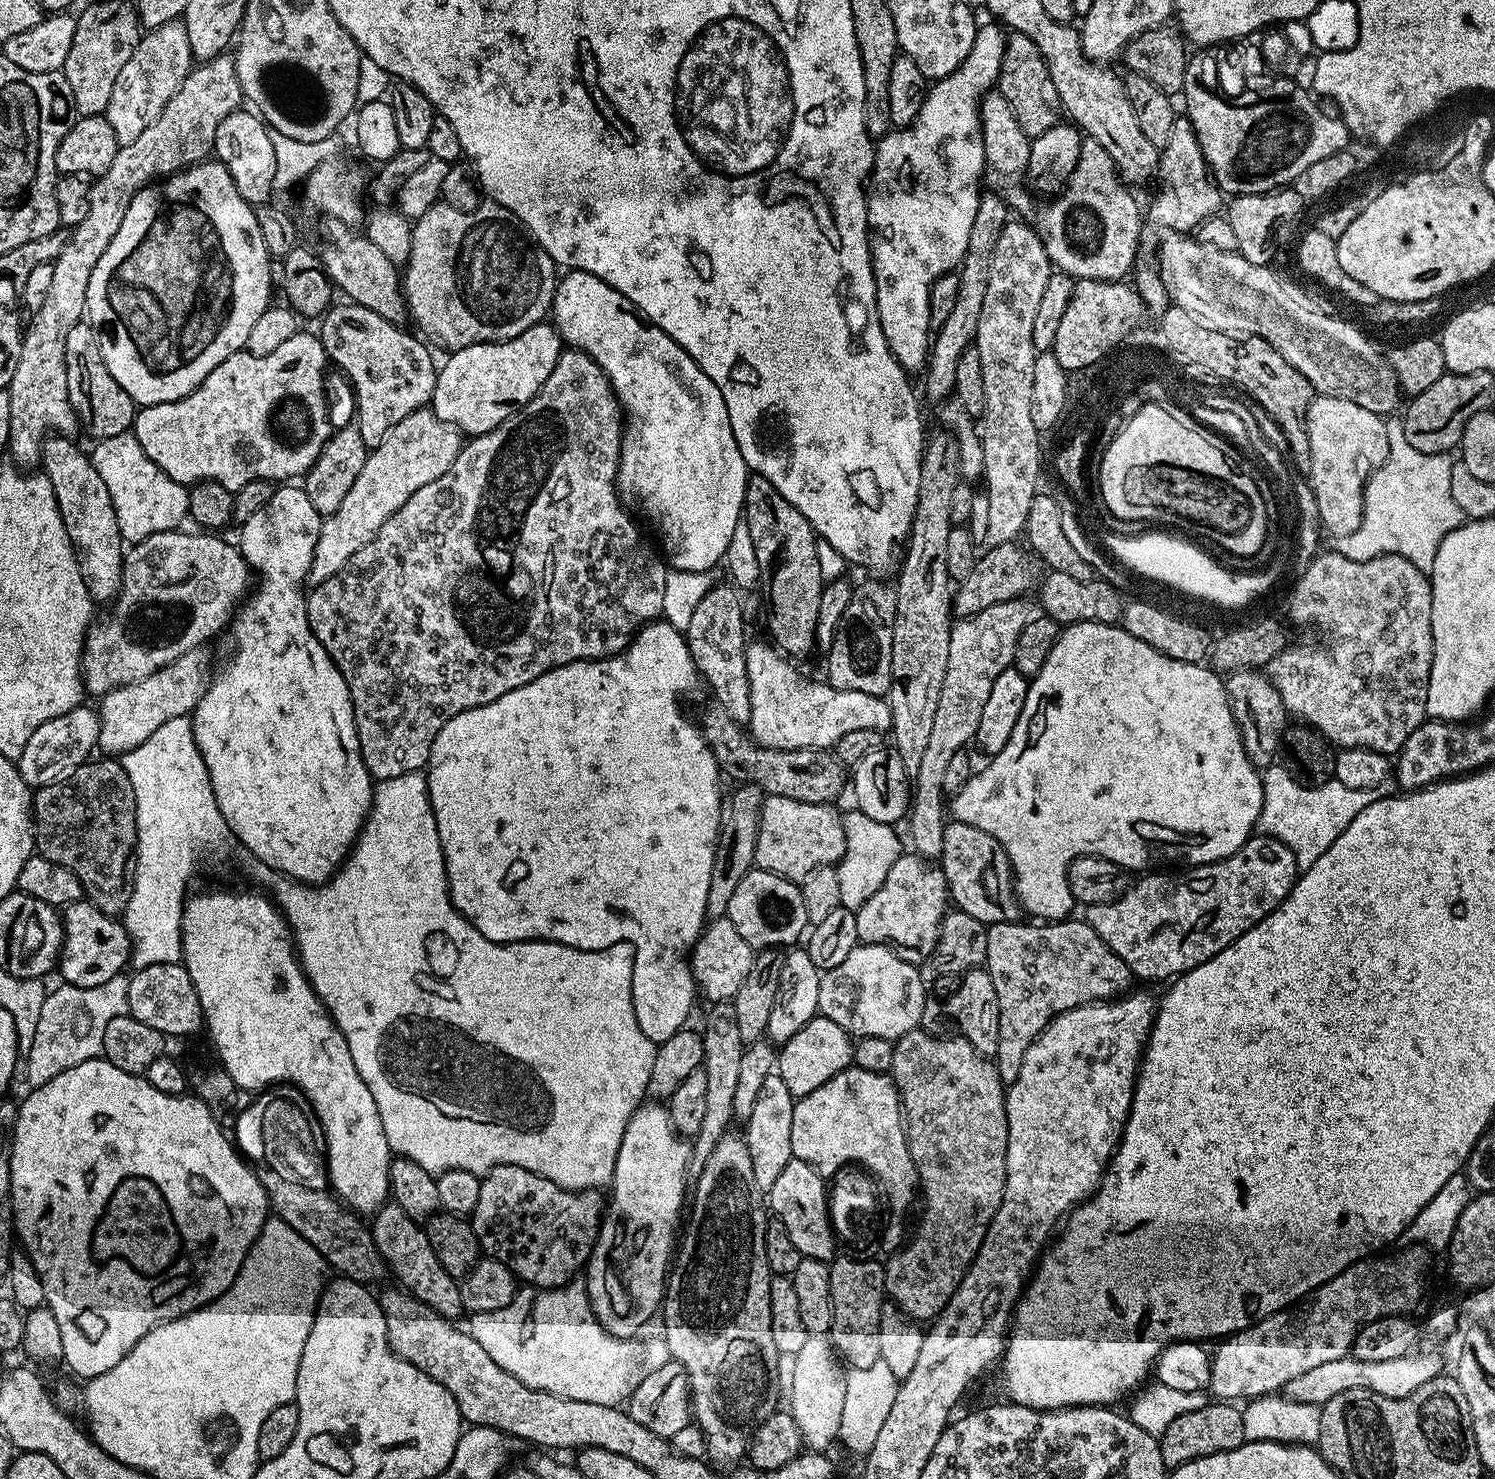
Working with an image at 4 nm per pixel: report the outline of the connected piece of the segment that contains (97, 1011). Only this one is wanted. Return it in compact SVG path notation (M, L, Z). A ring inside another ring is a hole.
M121 974L102 982L102 986L74 986L61 983L47 993L38 1017L34 1042L31 1043L29 1062L29 1085L32 1088L58 1078L62 1070L78 1066L87 1060L97 1059L103 1053L106 1026L119 1015L128 1015L128 976Z

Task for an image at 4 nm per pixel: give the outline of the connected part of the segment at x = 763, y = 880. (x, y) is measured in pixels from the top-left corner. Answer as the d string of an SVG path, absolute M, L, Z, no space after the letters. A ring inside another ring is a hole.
M755 866L746 874L746 878L742 878L742 882L738 882L731 895L727 918L734 922L738 934L742 934L742 938L746 938L746 942L750 942L754 950L783 949L784 944L795 945L799 941L796 939L800 935L801 939L809 927L806 902L802 898L800 884Z

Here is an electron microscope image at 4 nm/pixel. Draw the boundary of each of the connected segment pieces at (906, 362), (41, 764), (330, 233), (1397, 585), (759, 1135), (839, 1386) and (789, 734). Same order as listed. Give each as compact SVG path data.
M981 23L977 27L976 41L970 50L970 54L966 54L962 66L958 66L958 70L954 70L954 74L935 81L929 87L926 98L922 102L922 110L918 110L918 118L914 118L914 122L909 124L907 128L896 128L891 132L887 132L874 148L872 174L866 184L866 195L868 198L868 231L870 233L872 269L874 270L874 282L876 283L878 318L882 322L882 334L886 334L886 342L890 346L894 358L904 367L905 372L909 374L915 374L916 371L919 373L928 363L930 333L933 331L933 326L930 322L930 290L934 286L934 282L938 278L942 278L942 274L959 269L966 254L966 246L970 242L970 229L974 223L974 214L978 214L978 202L982 195L980 180L982 184L986 176L982 126L980 125L980 102L984 99L987 92L993 91L994 85L1000 79L1002 58L1004 57L1004 42L1006 39L1005 29L999 23L988 23L992 24Z
M81 706L58 718L50 718L50 722L42 722L42 726L38 726L34 734L30 734L30 742L26 742L22 750L18 761L22 778L33 790L50 786L54 782L62 782L70 778L70 774L74 774L78 766L88 763L99 743L100 718L93 709L91 712L87 706Z
M329 219L328 229L324 236L330 243L322 251L324 268L328 272L333 285L345 292L347 299L353 304L366 306L366 310L374 310L382 314L392 324L403 325L408 316L408 303L404 301L404 290L402 287L402 276L398 266L374 246L367 235L352 236L353 229L341 220Z
M1335 550L1321 551L1309 562L1304 572L1299 573L1296 589L1288 600L1288 616L1296 624L1305 624L1308 628L1320 631L1320 640L1308 640L1305 644L1289 643L1266 667L1266 675L1278 690L1286 710L1297 721L1322 733L1329 744L1341 748L1369 748L1385 754L1399 753L1400 747L1418 730L1428 716L1426 710L1426 690L1430 682L1430 666L1432 665L1432 631L1430 630L1430 606L1432 605L1432 582L1425 571L1414 562L1401 556L1375 556L1369 560L1351 560Z
M774 1070L765 1079L758 1099L754 1101L754 1111L750 1118L743 1123L742 1135L750 1150L750 1163L754 1165L754 1182L761 1190L772 1188L782 1175L782 1170L786 1170L788 1163L794 1159L790 1146L790 1129L794 1123L796 1101L797 1097L790 1094L780 1073Z
M824 1335L808 1336L805 1345L802 1346L795 1358L793 1379L788 1386L788 1392L790 1392L790 1405L788 1405L788 1411L798 1425L801 1443L809 1451L824 1452L827 1451L827 1447L832 1442L834 1444L839 1437L843 1403L846 1402L847 1369L841 1362L831 1339Z
M771 643L752 644L745 647L746 670L750 678L750 718L747 727L750 735L763 748L823 748L831 749L842 738L854 730L877 728L887 733L892 726L892 714L887 699L882 696L862 694L858 690L838 690L827 682L819 684L816 680L804 680L791 659L785 658Z

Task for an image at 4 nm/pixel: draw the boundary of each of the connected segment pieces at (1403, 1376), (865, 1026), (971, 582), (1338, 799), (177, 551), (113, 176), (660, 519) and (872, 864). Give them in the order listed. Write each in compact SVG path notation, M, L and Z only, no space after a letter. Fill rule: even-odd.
M1417 1350L1402 1358L1389 1358L1386 1362L1362 1362L1351 1354L1329 1364L1306 1370L1306 1374L1298 1374L1298 1378L1286 1382L1282 1389L1285 1400L1293 1400L1299 1404L1319 1404L1330 1402L1342 1390L1374 1390L1374 1394L1382 1394L1385 1398L1406 1398L1406 1394L1414 1394L1418 1386L1426 1386L1443 1372L1444 1360L1436 1352Z
M881 944L856 945L854 950L834 970L823 973L820 977L818 990L819 1015L830 1018L830 1022L838 1022L853 1037L873 1036L886 1038L893 1042L905 1036L908 1032L915 1032L921 1027L920 1019L924 1016L924 988L926 981L920 977L919 967L894 954L892 949Z
M1009 542L1007 544L993 544L987 550L988 553L981 555L976 561L974 570L970 570L970 575L967 578L962 578L955 585L954 595L952 598L952 610L957 617L963 618L973 616L982 610L986 610L995 604L1001 604L1007 600L1027 597L1028 591L1035 589L1042 580L1042 565L1035 555L1027 547L1021 546L1019 543Z
M1272 766L1263 773L1264 797L1262 798L1262 810L1256 819L1256 828L1259 835L1278 838L1290 850L1296 859L1297 869L1303 870L1314 866L1330 846L1350 826L1352 818L1360 809L1376 801L1383 800L1393 795L1396 784L1393 779L1383 780L1378 786L1368 792L1352 792L1350 786L1342 786L1333 779L1325 784L1306 785L1292 777L1283 766Z
M173 530L171 532L159 532L158 534L150 534L150 538L135 541L125 551L124 569L122 570L122 582L120 583L120 592L117 594L114 603L111 605L112 613L95 621L88 629L88 636L84 640L84 652L80 656L80 674L84 677L85 693L94 694L93 697L99 698L105 696L110 690L121 688L122 686L130 686L130 682L142 682L142 678L147 678L149 674L154 674L154 670L162 670L162 666L166 666L170 662L174 662L174 658L182 658L182 654L186 654L190 650L207 645L211 636L219 634L220 630L229 625L233 619L234 610L239 609L244 603L250 592L250 585L254 580L254 573L248 564L244 561L244 555L240 553L239 547L235 543L227 544L223 540L223 535L209 534L204 530L192 530L196 532L184 532L185 530Z
M225 54L223 56L215 56L213 60L200 62L193 67L188 73L188 77L182 82L182 86L178 86L178 90L174 94L174 98L170 98L170 102L166 102L166 110L162 110L162 114L158 118L158 122L154 122L154 126L149 126L135 142L122 144L118 150L118 154L114 154L114 162L110 162L110 170L106 170L102 175L95 177L90 190L90 207L86 214L86 219L71 229L66 246L62 246L62 254L58 254L58 258L52 261L52 269L54 270L54 278L50 278L50 290L46 290L46 302L42 302L42 306L31 317L32 325L27 325L24 332L24 341L22 342L22 354L18 354L18 370L14 370L14 378L8 383L6 395L6 407L8 409L8 417L10 418L10 434L8 435L7 453L10 456L11 463L25 469L31 469L33 466L40 464L40 450L44 446L45 440L50 434L72 434L77 431L78 421L76 411L70 406L70 398L68 397L68 387L66 386L66 334L70 334L70 330L74 330L76 324L81 323L86 316L86 286L90 286L90 274L94 270L94 266L98 266L98 258L102 258L102 254L106 254L106 246L110 246L110 238L114 238L114 234L118 234L118 226L122 226L122 218L126 218L126 210L130 206L130 202L143 188L149 187L161 178L167 178L185 168L191 168L193 164L199 164L207 161L213 155L216 147L216 135L218 134L218 122L222 122L222 118L226 118L230 113L237 111L242 104L242 93L240 91L240 83L238 82L238 74L236 73L235 55Z
M568 270L557 279L556 293L550 309L550 320L557 334L560 335L561 341L569 349L590 354L590 358L594 358L594 362L598 362L598 366L602 366L602 370L608 375L608 381L612 384L612 391L615 392L616 398L620 402L622 416L626 421L622 428L620 465L616 475L616 491L620 497L620 503L629 509L641 508L644 511L645 518L652 523L653 530L660 535L661 545L659 544L659 547L662 552L662 547L664 547L665 553L663 552L663 555L666 557L667 563L675 571L706 572L715 569L715 564L718 563L719 565L725 559L734 528L742 516L744 491L750 477L750 469L738 450L738 442L734 438L734 430L730 426L730 414L726 414L726 402L722 402L722 394L718 390L718 386L714 386L714 382L710 382L710 378L706 378L706 374L696 365L694 358L690 358L690 354L686 354L686 350L682 350L682 346L678 346L678 342L674 342L674 338L670 338L670 334L666 334L658 326L654 326L649 320L645 320L637 312L634 302L630 302L630 298L618 294L618 290L614 290L614 286L602 282L602 278L594 278L594 274L589 272Z
M852 810L849 816L845 815L843 821L846 851L839 864L835 865L835 870L840 883L838 891L842 894L840 907L855 910L868 901L870 894L874 894L874 890L878 890L882 882L886 882L886 874L890 874L890 866L894 866L894 862L902 854L902 848L896 837L897 829L891 824L874 822L874 818L866 818L866 814L858 810Z

